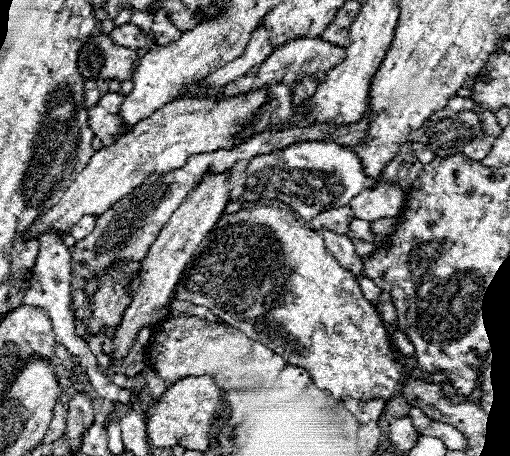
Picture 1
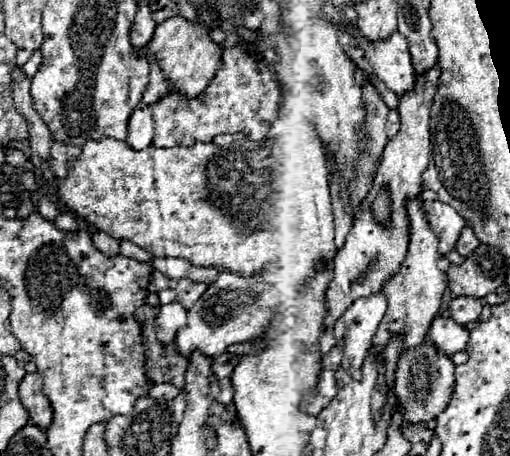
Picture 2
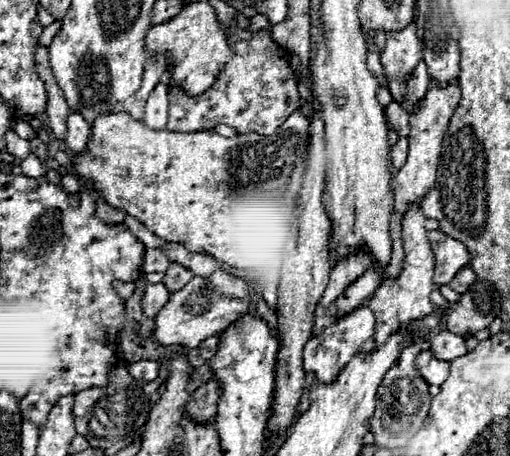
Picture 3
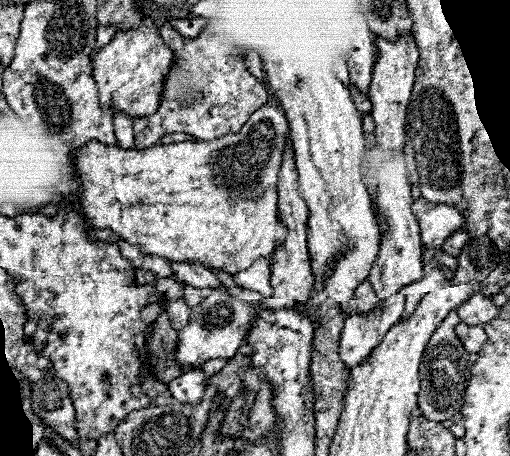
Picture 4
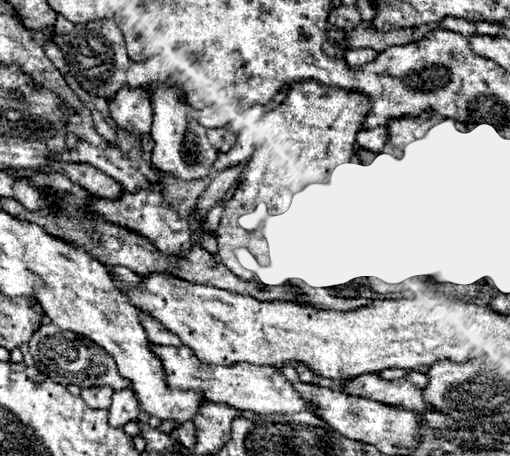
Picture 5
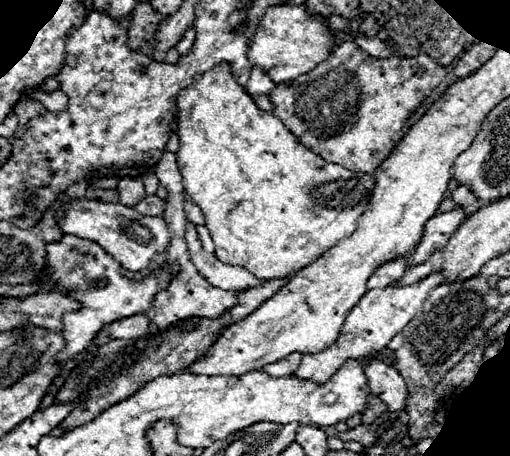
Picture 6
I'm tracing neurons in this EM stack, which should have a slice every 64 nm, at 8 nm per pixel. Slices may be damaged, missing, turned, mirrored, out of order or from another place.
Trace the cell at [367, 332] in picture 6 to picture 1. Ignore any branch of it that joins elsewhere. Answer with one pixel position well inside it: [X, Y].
[164, 75]

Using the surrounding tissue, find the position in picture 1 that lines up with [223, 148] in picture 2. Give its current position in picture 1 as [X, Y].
[230, 316]

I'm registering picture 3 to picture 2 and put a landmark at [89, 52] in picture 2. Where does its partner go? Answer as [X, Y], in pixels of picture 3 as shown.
[115, 26]

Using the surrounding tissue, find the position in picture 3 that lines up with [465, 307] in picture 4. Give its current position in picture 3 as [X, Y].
[433, 341]

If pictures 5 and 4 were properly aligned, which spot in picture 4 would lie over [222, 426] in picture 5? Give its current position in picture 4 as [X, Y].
[437, 210]

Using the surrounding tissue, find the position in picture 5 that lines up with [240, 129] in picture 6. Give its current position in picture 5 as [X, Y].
[319, 153]

